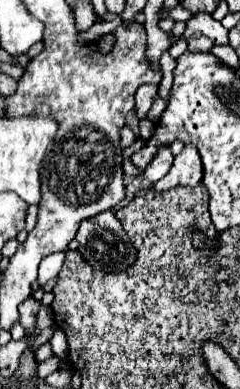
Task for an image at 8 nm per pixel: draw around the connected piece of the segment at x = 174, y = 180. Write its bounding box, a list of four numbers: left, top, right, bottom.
[153,145,203,191]

